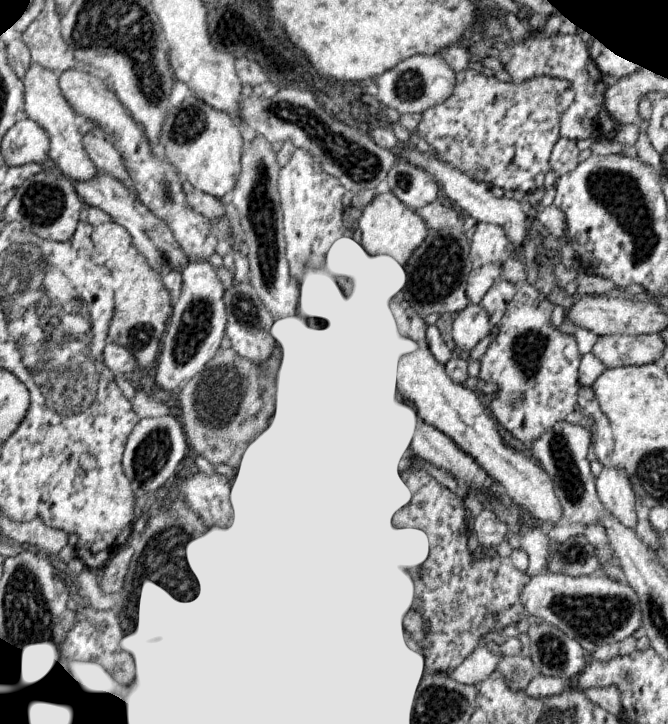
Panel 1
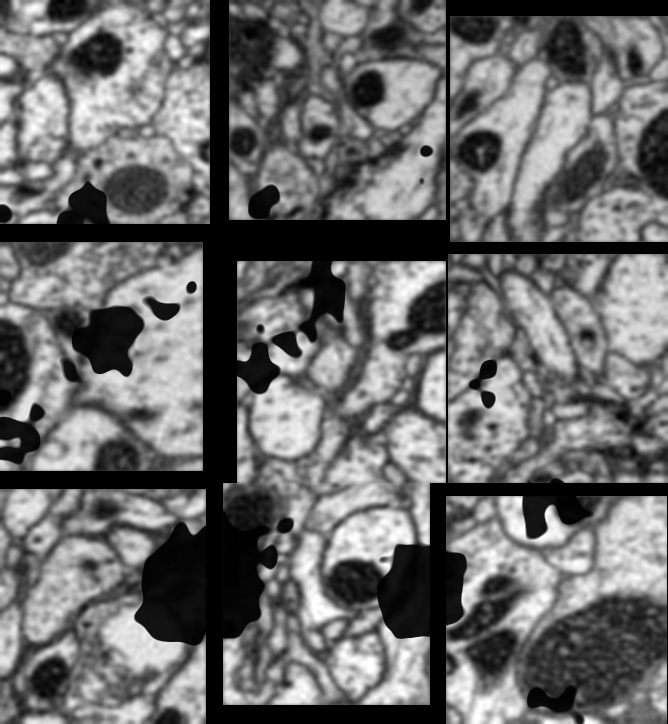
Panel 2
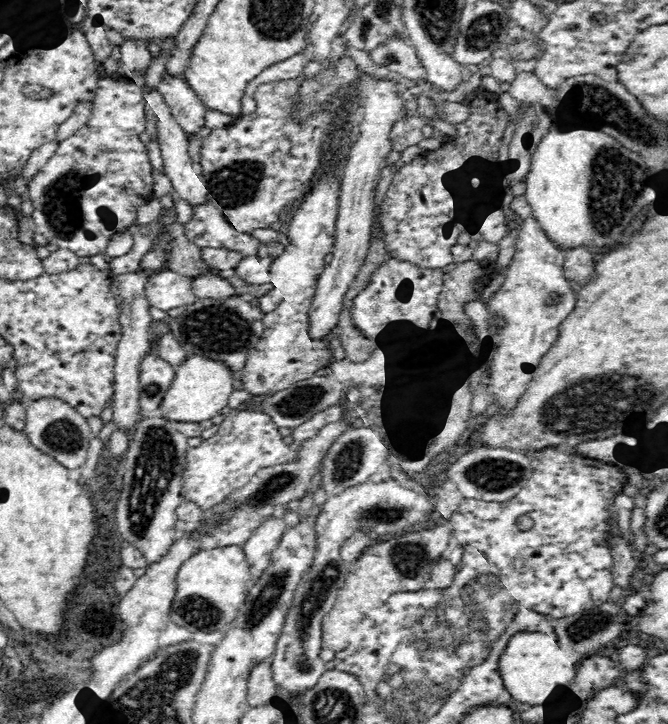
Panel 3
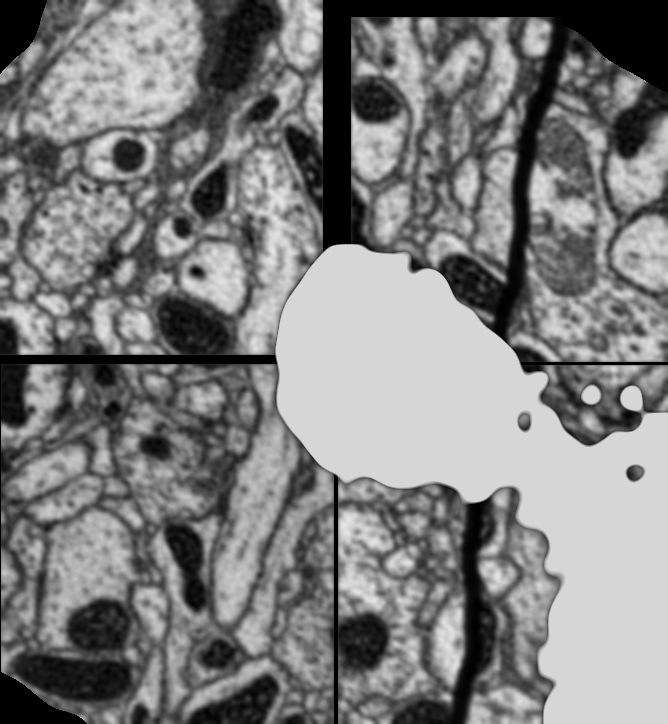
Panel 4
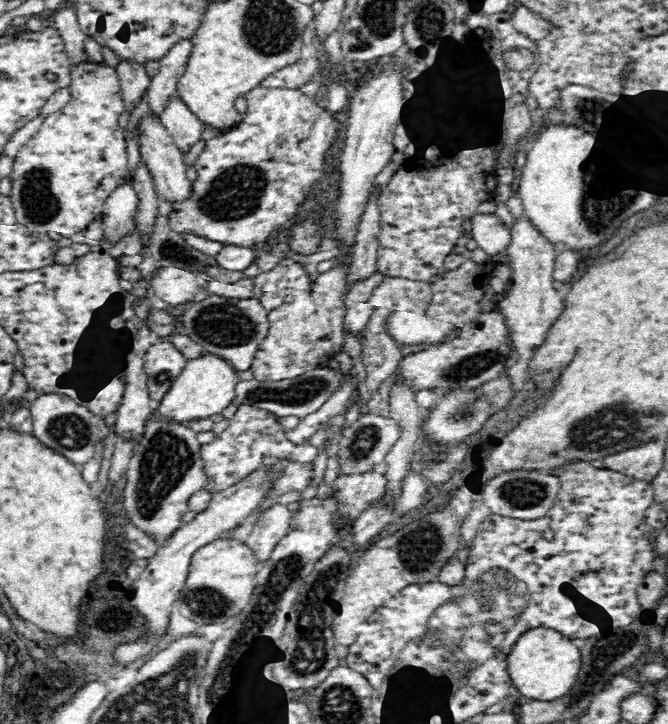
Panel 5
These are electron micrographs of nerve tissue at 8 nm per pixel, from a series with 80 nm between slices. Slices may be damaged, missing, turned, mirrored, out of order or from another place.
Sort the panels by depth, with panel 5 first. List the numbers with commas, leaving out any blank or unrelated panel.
5, 3, 1, 4, 2

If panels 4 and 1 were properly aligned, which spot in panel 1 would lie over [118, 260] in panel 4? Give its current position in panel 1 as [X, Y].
[473, 177]

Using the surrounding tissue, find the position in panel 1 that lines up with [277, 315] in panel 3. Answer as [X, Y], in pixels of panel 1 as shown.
[417, 330]

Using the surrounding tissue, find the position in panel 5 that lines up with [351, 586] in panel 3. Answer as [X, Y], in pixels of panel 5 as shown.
[359, 577]

